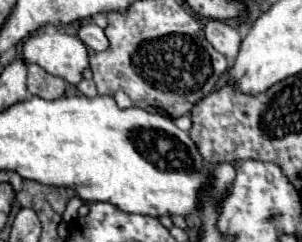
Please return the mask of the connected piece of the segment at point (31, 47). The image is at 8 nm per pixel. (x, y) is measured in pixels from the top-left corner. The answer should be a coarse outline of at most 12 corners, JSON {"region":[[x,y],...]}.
{"region":[[56,28],[30,34],[22,56],[70,84],[88,68],[84,42]]}

